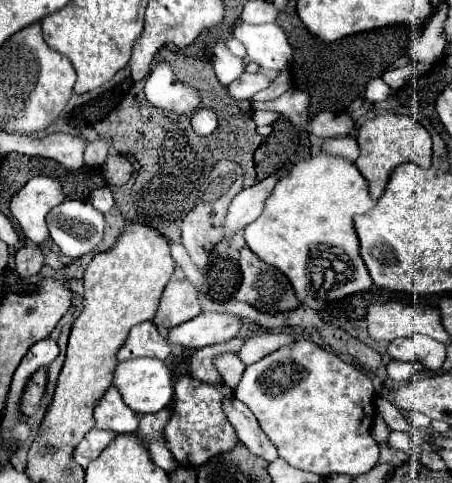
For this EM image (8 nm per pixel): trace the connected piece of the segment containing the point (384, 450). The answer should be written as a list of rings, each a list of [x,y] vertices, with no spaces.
[[[383,441],[383,443],[379,443],[379,447],[381,447],[381,457],[379,457],[379,461],[377,461],[377,465],[379,465],[379,463],[389,463],[389,465],[393,465],[393,467],[397,467],[397,465],[401,465],[401,463],[405,463],[405,461],[409,459],[409,455],[407,455],[407,453],[403,453],[403,451],[395,451],[395,449],[391,449],[391,447],[387,445],[387,441]]]

